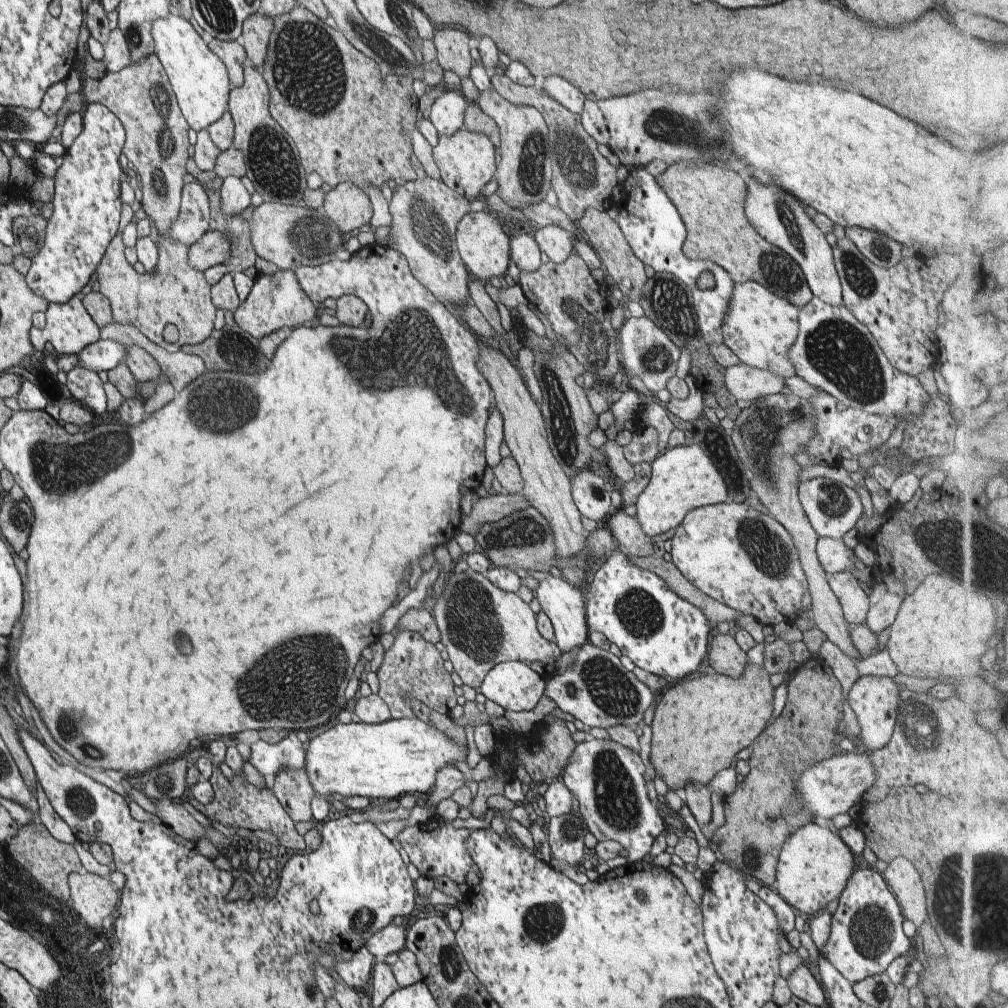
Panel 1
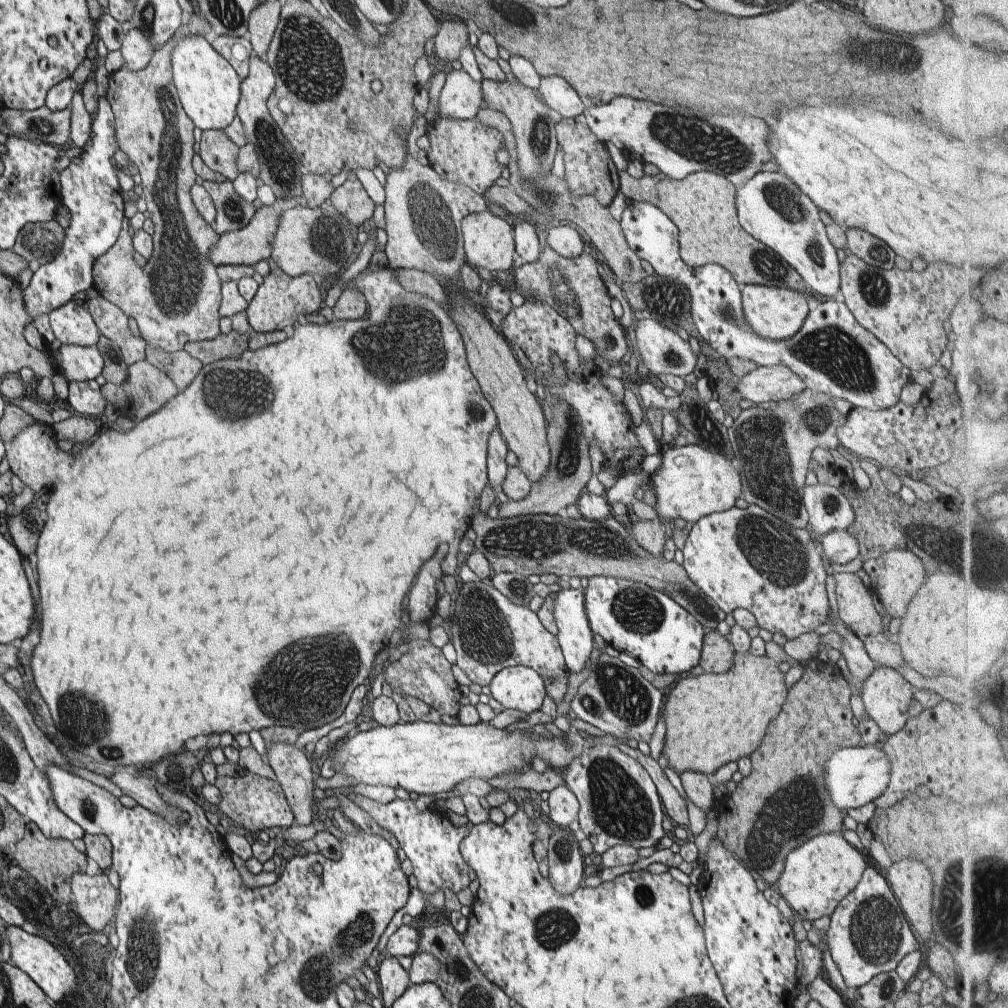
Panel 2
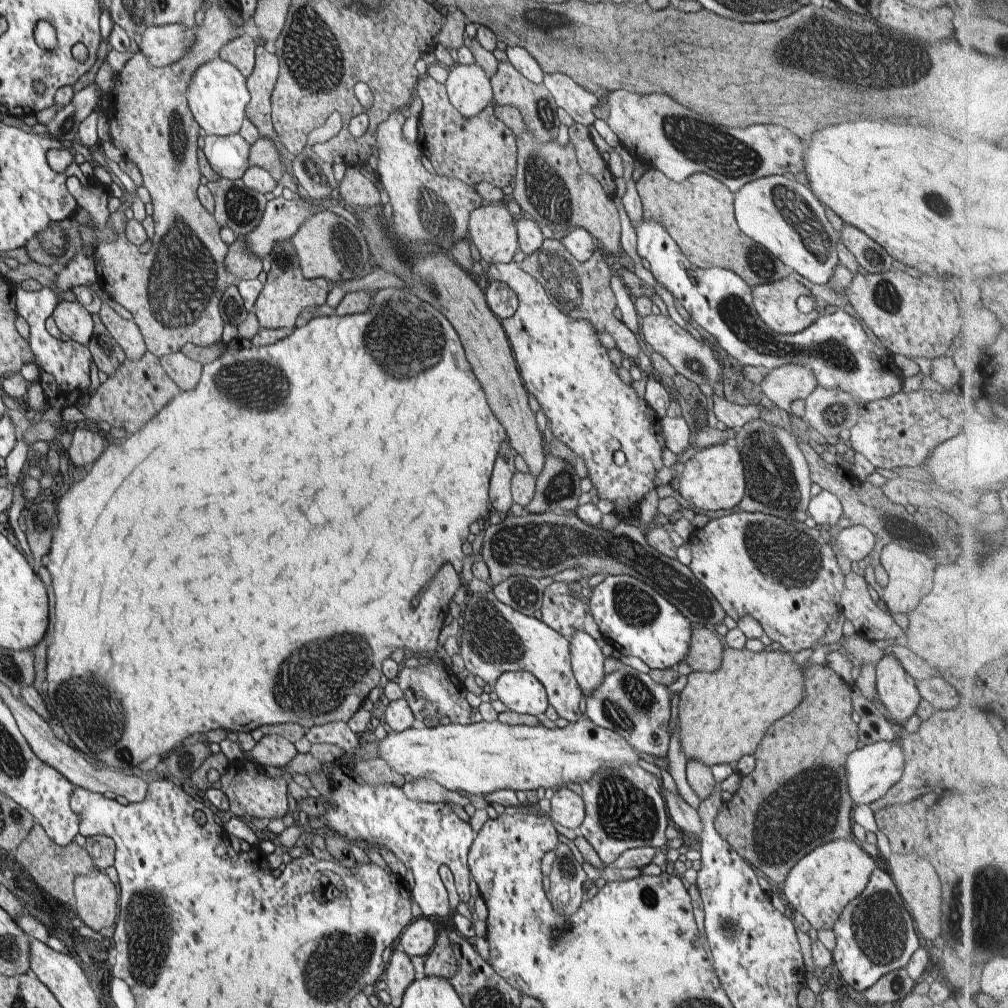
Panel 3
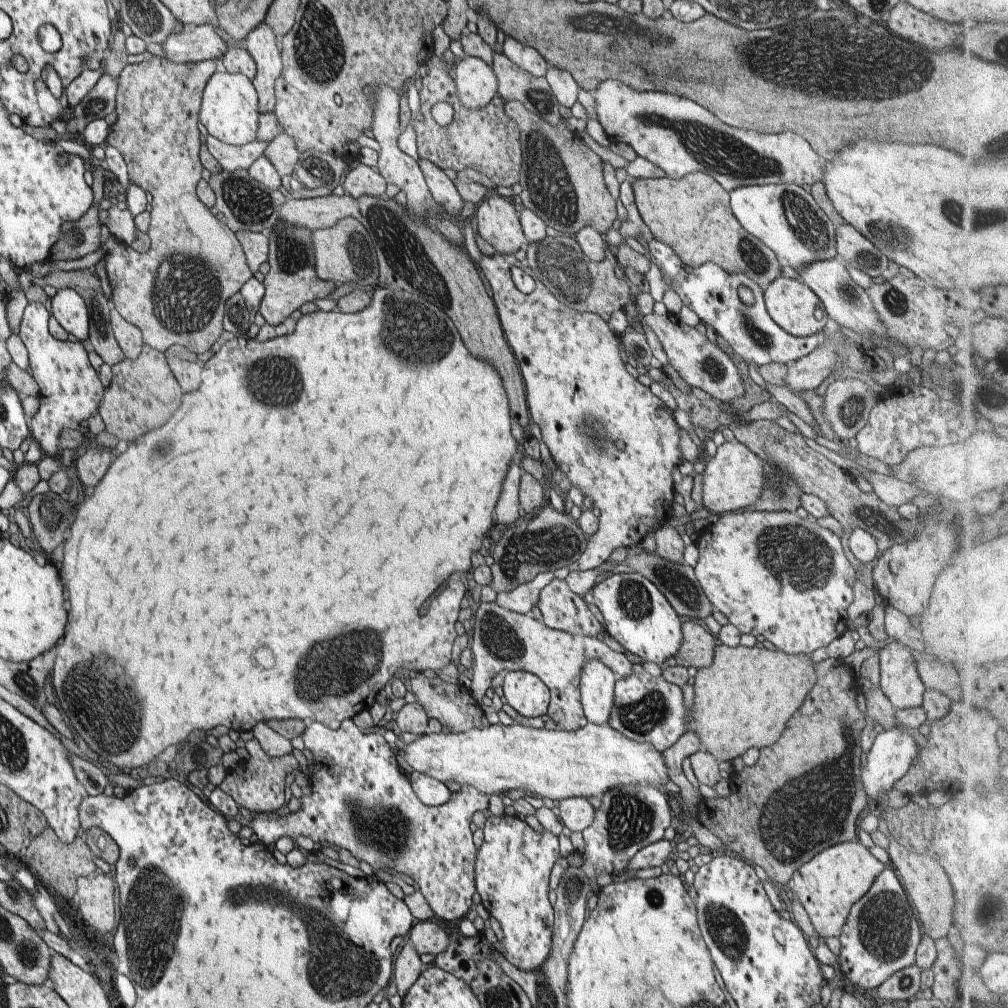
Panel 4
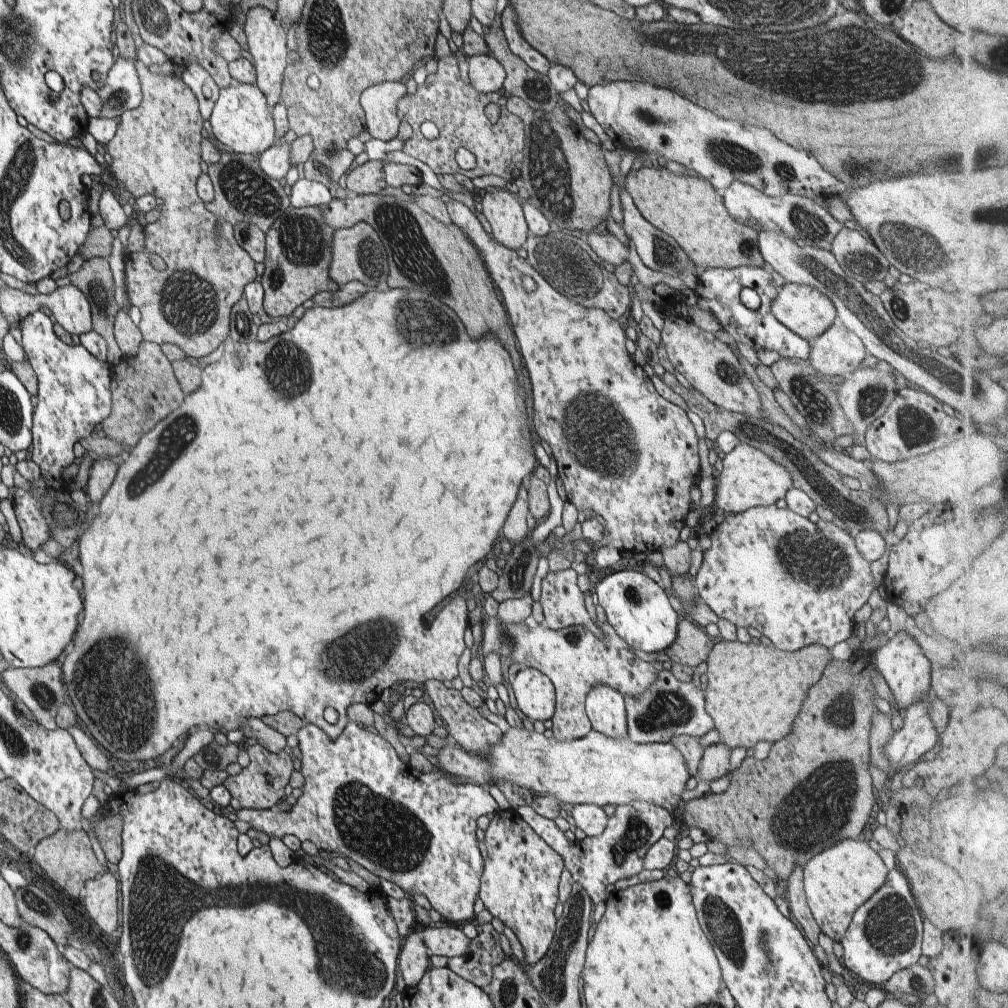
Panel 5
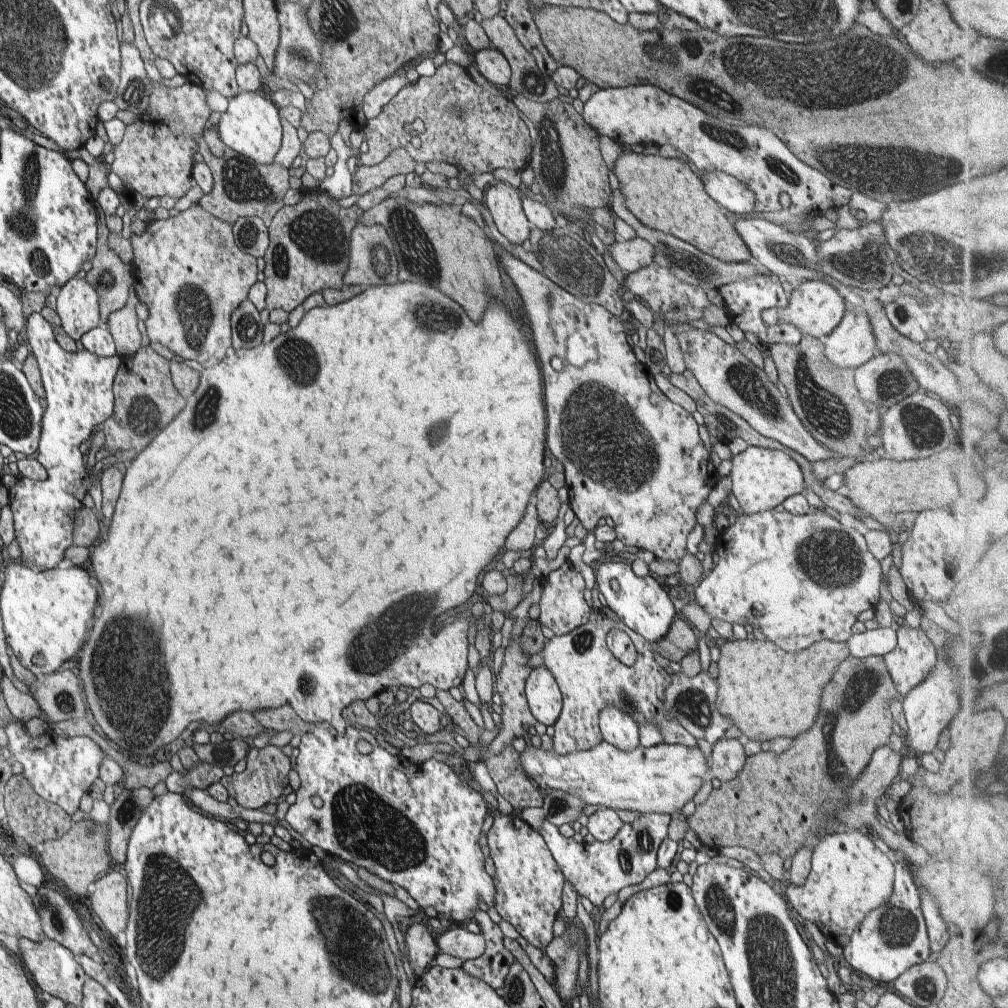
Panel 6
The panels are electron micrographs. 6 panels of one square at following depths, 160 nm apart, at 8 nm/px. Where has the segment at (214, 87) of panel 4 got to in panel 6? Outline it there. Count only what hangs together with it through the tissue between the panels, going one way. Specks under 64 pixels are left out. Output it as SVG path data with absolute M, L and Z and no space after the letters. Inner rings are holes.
M260 91L239 92L229 99L228 108L221 114L216 127L228 148L261 165L271 165L281 149L283 126L278 107Z

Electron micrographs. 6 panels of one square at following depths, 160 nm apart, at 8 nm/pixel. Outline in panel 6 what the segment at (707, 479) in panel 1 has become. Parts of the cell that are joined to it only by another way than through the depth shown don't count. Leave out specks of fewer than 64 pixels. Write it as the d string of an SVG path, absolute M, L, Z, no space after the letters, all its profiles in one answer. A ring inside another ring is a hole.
M750 444L746 450L731 459L732 493L747 514L774 510L788 497L805 493L802 467L786 449L770 449L760 444Z

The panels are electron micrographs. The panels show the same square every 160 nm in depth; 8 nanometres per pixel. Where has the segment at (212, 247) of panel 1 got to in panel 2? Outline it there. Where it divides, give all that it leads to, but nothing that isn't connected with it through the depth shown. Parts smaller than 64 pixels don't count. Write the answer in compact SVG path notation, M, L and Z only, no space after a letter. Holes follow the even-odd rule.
M276 200L272 205L262 205L252 217L252 220L240 230L221 234L218 244L209 252L209 259L216 265L252 265L268 261L271 258L273 242L278 230L280 216L283 213L282 200Z

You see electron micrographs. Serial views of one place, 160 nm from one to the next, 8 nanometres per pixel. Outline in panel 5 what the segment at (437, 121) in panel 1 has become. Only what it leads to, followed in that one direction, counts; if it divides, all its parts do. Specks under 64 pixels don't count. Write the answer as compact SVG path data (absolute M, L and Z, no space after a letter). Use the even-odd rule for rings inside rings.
M491 54L474 55L468 63L470 84L480 94L498 93L503 88L506 72Z

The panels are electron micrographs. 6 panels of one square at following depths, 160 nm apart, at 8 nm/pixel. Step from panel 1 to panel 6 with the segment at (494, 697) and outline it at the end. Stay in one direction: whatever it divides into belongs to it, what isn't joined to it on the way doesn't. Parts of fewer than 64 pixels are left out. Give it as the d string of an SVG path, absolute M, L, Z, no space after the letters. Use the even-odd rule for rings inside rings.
M545 666L532 669L526 679L525 693L534 718L552 726L563 709L563 694L550 670Z

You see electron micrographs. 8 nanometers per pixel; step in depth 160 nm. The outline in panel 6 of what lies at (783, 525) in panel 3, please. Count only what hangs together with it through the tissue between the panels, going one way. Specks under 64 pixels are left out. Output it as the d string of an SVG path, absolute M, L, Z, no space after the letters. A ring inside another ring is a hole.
M774 509L761 513L737 515L737 520L727 529L723 529L717 536L715 544L715 562L713 569L700 584L693 589L694 600L704 609L704 612L712 619L728 621L730 624L742 624L742 626L753 626L764 633L768 640L775 642L781 649L793 653L812 646L815 642L831 640L836 642L847 642L853 635L852 626L857 621L860 612L875 610L880 598L881 574L885 571L886 563L876 560L876 557L867 547L864 530L861 527L848 529L834 519L828 513L812 512L805 515L793 515L786 510Z

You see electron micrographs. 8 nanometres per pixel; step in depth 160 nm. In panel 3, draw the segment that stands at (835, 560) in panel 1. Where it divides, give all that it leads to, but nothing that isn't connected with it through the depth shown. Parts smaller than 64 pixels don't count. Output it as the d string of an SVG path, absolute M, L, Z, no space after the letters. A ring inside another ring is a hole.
M862 525L844 527L834 538L836 551L841 552L851 562L864 560L875 547L875 536Z

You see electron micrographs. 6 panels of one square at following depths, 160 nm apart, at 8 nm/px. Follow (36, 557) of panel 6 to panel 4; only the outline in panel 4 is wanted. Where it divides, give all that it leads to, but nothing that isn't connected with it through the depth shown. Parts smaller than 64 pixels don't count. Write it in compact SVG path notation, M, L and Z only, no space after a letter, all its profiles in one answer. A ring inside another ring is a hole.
M37 302L28 303L24 309L19 337L27 348L31 375L39 386L40 406L29 420L31 422L33 440L38 442L43 457L60 459L62 448L60 432L72 428L86 432L80 422L86 422L90 416L99 412L103 396L108 386L104 386L104 378L99 378L96 370L90 365L88 352L81 341L60 341L50 335L48 318L50 309Z

